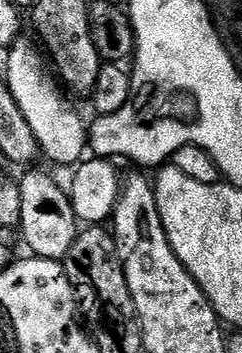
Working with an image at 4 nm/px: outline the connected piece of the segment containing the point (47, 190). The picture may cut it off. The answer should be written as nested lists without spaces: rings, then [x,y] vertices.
[[[28,170],[24,177],[19,177],[18,183],[20,186],[20,193],[22,194],[22,218],[20,219],[20,227],[18,229],[19,235],[24,235],[24,240],[28,243],[28,252],[34,256],[41,256],[42,258],[46,258],[47,260],[59,260],[63,261],[64,257],[67,256],[68,251],[70,250],[70,246],[74,246],[74,242],[76,241],[76,237],[78,235],[78,221],[76,215],[74,214],[74,206],[72,205],[71,195],[67,191],[64,192],[60,189],[60,184],[55,180],[54,177],[51,176],[48,172],[32,172],[36,170]]]

